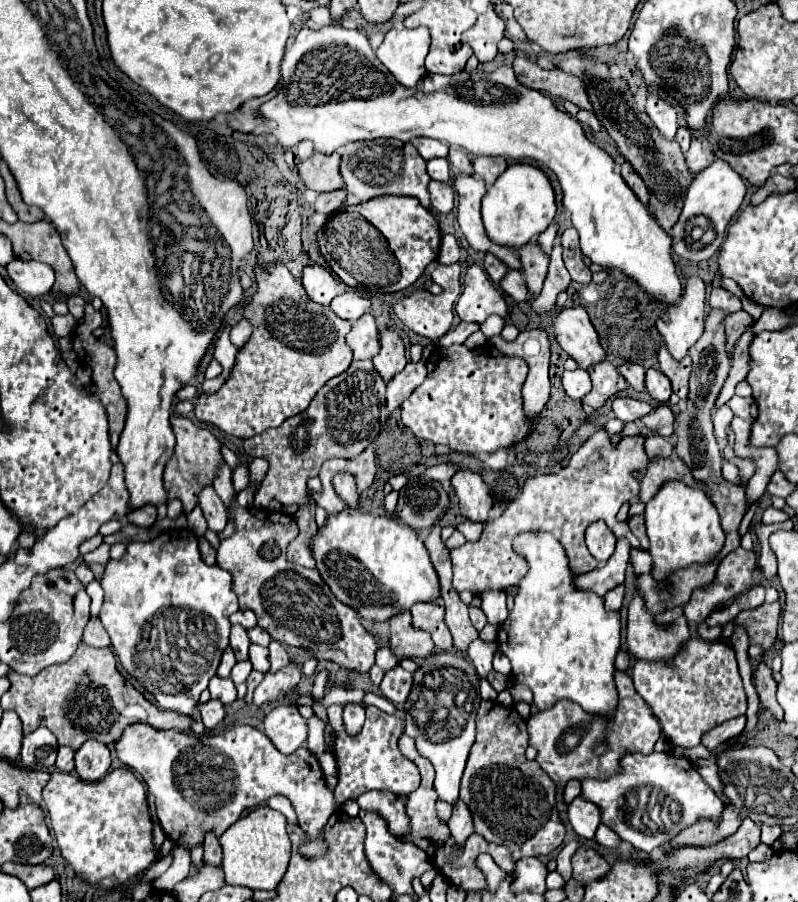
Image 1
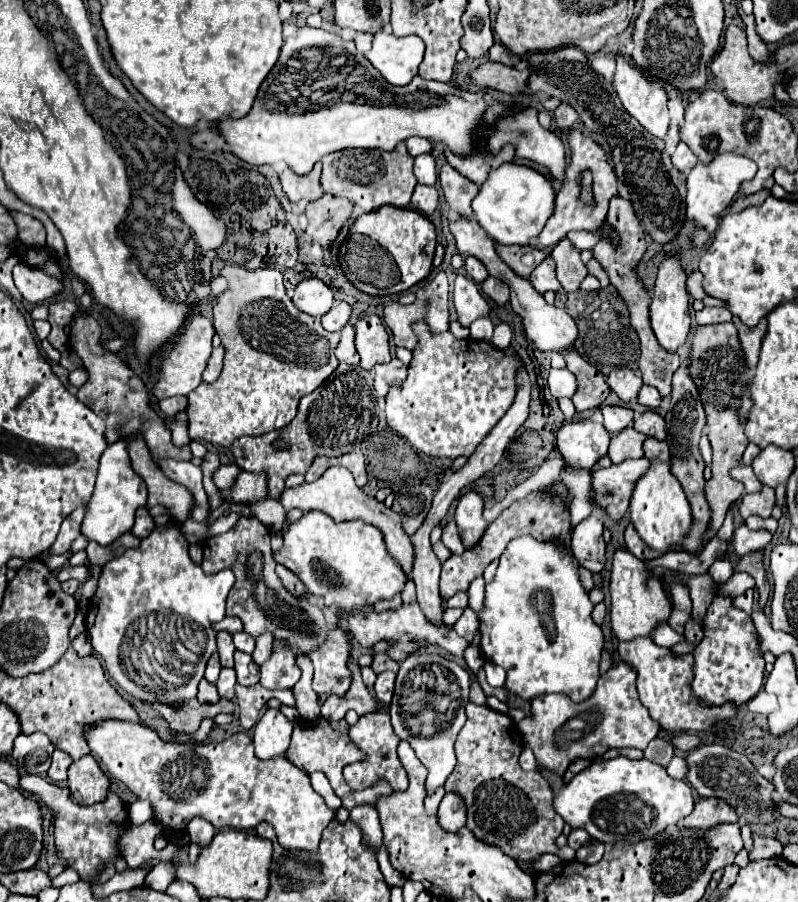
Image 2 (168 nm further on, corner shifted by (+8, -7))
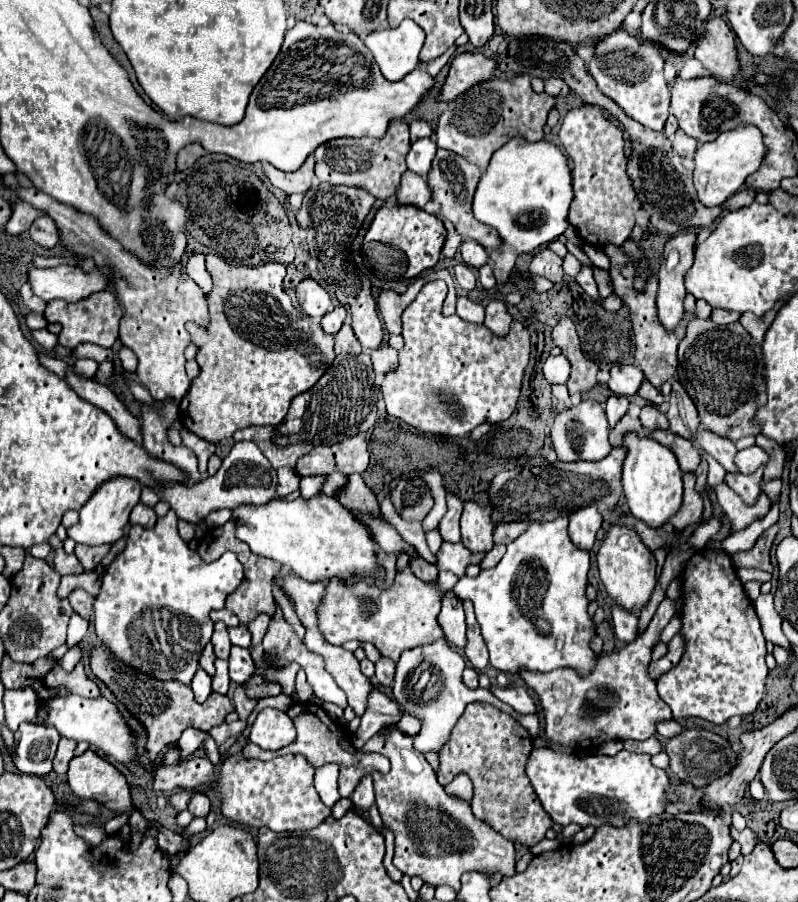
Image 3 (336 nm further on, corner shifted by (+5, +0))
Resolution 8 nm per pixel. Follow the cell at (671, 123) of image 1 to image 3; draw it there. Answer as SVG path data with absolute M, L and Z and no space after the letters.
M617 30L595 46L595 58L589 62L589 72L597 80L597 86L601 86L601 92L615 100L633 120L651 130L665 128L671 92L663 78L663 58L653 44L645 44L625 30Z

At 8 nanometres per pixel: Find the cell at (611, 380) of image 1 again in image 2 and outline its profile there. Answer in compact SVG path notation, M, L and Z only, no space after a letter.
M570 347L570 351L562 355L566 359L566 367L576 375L578 381L578 391L572 397L576 411L588 411L600 407L610 393L606 377L594 365L584 361L574 347Z

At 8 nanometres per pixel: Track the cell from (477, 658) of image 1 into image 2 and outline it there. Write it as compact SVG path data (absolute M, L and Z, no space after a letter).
M410 603L410 605L400 605L398 609L392 611L382 611L382 613L374 613L374 611L354 611L348 615L348 629L354 635L354 639L362 645L362 647L372 647L378 641L388 641L390 649L386 651L390 659L394 659L396 663L402 663L408 655L416 653L418 649L426 647L426 645L438 645L442 649L446 649L448 653L462 657L464 649L468 647L468 641L462 639L454 629L444 629L438 627L434 623L430 623L424 615L422 609L418 607L418 603Z

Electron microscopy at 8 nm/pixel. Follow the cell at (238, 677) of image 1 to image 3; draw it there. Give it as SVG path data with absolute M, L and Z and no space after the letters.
M217 660L215 668L217 668L217 672L213 676L213 690L219 692L219 694L227 694L229 682L231 682L229 680L229 664L227 664L227 660Z

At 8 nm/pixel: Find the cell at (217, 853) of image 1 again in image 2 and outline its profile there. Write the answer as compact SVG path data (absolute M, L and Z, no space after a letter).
M194 817L194 819L188 823L186 831L188 831L188 835L190 835L190 841L192 841L192 843L198 843L200 847L208 845L208 843L212 841L214 833L216 833L216 829L214 829L206 819L202 819L202 817Z

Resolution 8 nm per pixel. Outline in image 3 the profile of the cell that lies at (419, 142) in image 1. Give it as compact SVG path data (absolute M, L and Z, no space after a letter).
M423 120L411 122L411 142L417 142L419 138L429 138L431 134L433 134L433 130L429 128L427 122L423 122Z

